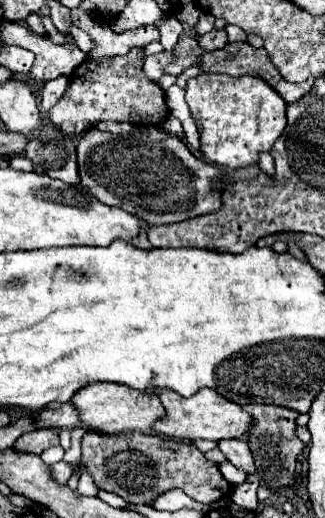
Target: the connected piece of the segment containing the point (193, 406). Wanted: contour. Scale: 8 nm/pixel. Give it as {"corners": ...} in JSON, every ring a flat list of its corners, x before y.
{"corners":[[155,389,155,395,163,401,165,417,155,421,151,431,155,435,173,437,173,439,209,439,209,441,221,441,221,439,237,439,245,433,247,427,251,427,251,415,245,413,237,403,227,401,213,389,201,389,193,397,185,399,179,397,171,389]]}

